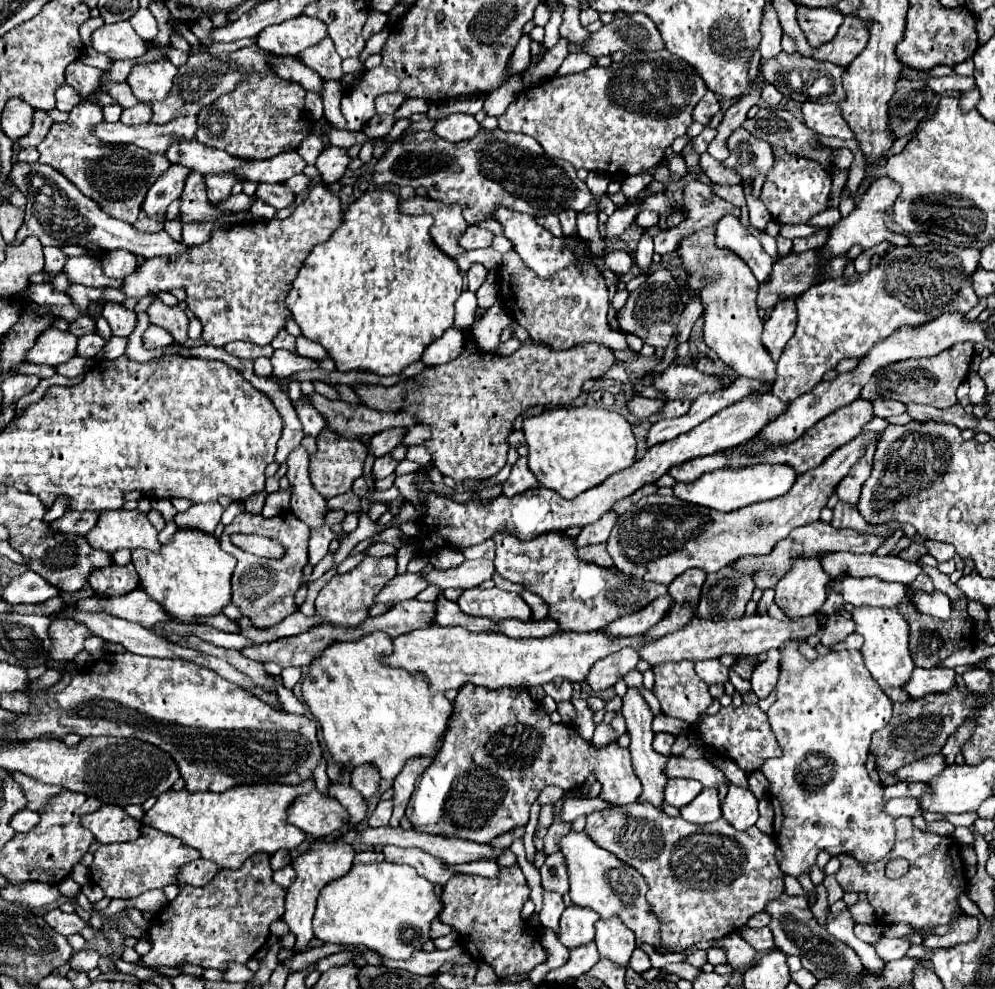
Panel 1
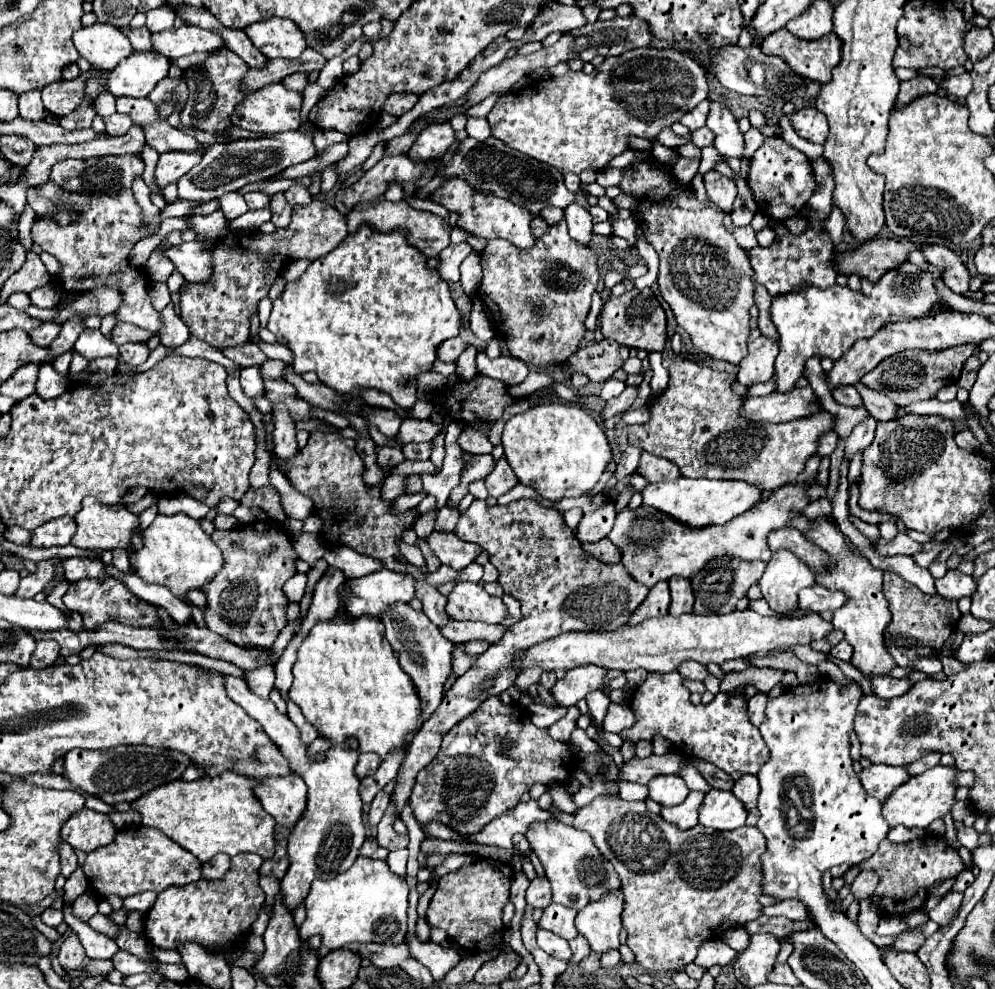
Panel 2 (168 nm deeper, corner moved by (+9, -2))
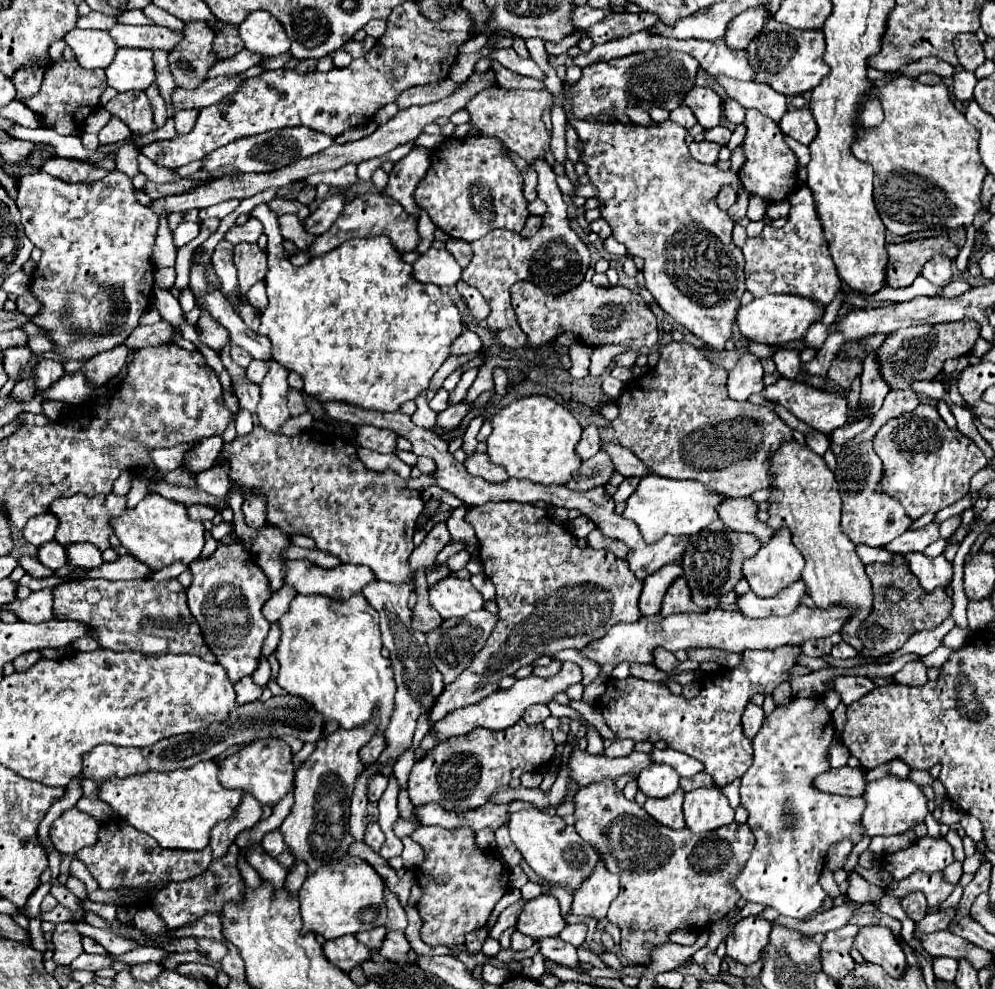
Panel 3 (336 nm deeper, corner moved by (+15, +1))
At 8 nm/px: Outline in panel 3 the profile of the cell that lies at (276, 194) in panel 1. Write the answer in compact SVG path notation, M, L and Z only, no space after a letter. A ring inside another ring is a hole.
M281 215L281 217L277 217L277 221L279 221L279 233L283 235L283 239L289 239L301 251L305 251L315 241L315 235L305 231L301 219L297 219L293 215Z

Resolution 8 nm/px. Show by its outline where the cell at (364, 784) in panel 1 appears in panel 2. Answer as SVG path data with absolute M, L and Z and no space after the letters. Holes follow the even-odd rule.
M367 752L367 754L361 754L361 756L359 756L359 762L357 762L355 772L357 772L359 778L365 778L365 776L369 776L371 772L375 772L375 768L377 768L379 764L381 764L381 758L379 758L377 754L373 754L373 752Z

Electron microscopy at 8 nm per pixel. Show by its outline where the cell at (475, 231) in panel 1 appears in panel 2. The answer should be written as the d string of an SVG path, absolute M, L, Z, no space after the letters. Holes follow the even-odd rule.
M467 242L461 244L451 244L447 246L437 258L439 258L439 266L437 272L445 282L459 282L459 264L469 256L471 246Z

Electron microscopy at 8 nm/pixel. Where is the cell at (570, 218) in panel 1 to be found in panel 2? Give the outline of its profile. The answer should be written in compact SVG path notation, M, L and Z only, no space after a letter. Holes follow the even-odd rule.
M547 206L543 208L543 214L541 218L551 226L551 224L557 224L561 218L563 218L563 210L561 208L555 208L555 206Z

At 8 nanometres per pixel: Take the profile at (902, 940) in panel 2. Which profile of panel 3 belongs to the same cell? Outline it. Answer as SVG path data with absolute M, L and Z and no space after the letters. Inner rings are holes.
M955 907L947 909L947 911L939 911L939 913L931 913L927 917L923 917L919 923L915 923L915 937L919 939L921 933L933 933L933 931L943 931L947 929L949 921L953 919L955 915Z

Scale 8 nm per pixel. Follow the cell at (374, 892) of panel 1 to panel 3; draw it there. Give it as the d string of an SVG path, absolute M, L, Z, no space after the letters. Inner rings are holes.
M347 855L307 877L299 889L299 903L305 933L313 931L323 935L327 941L343 935L355 935L377 927L375 915L385 909L385 883L367 861Z

